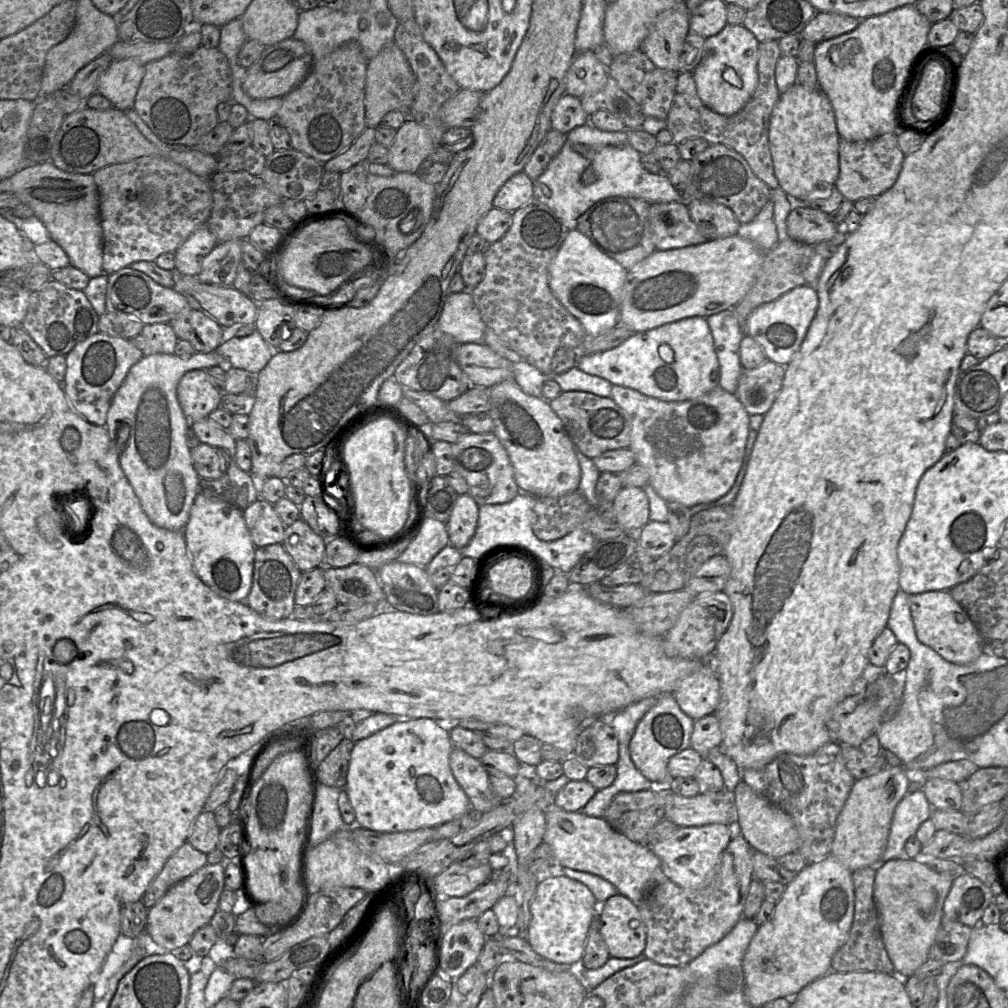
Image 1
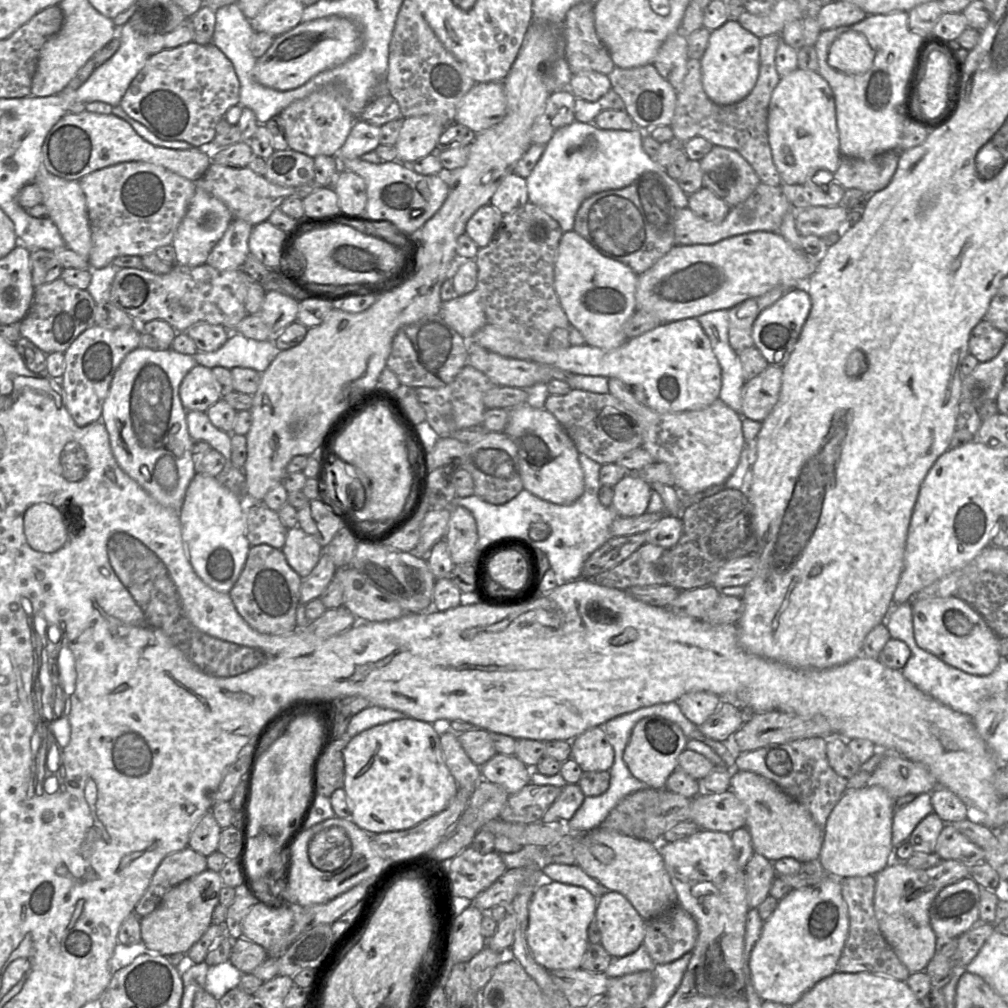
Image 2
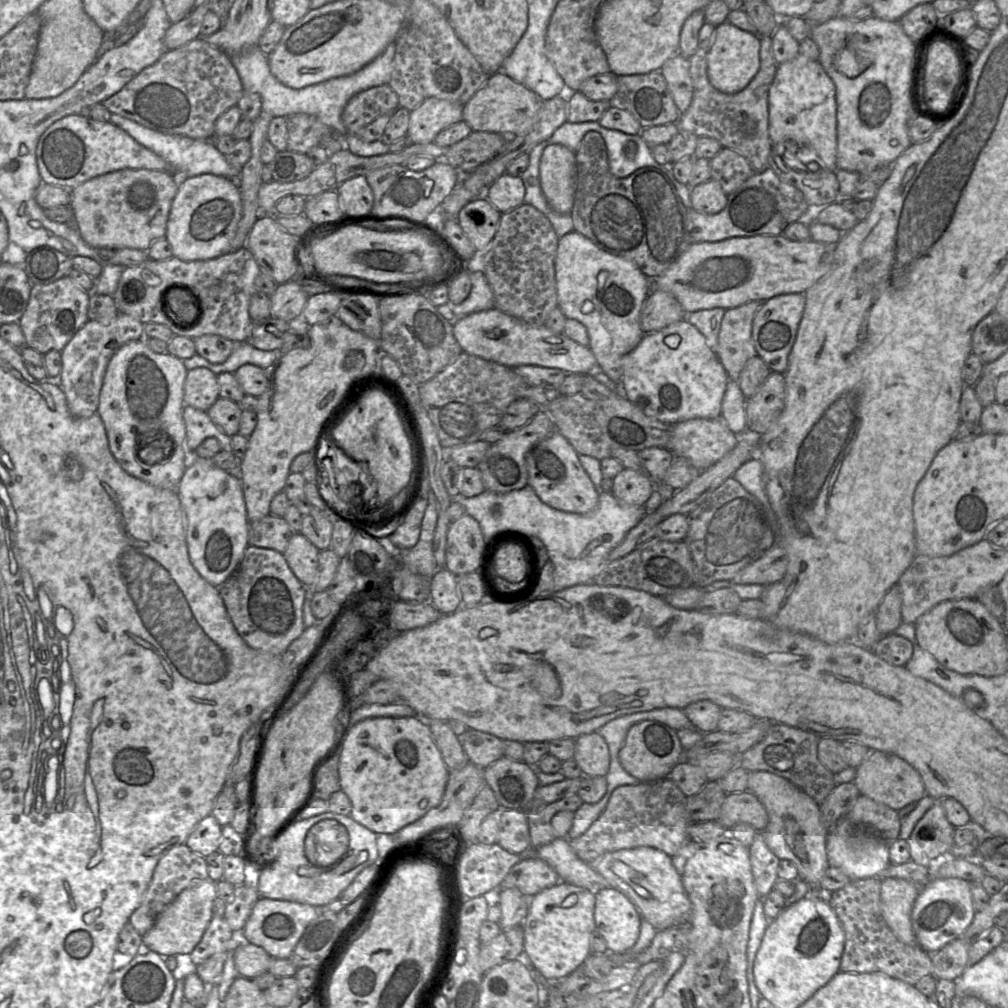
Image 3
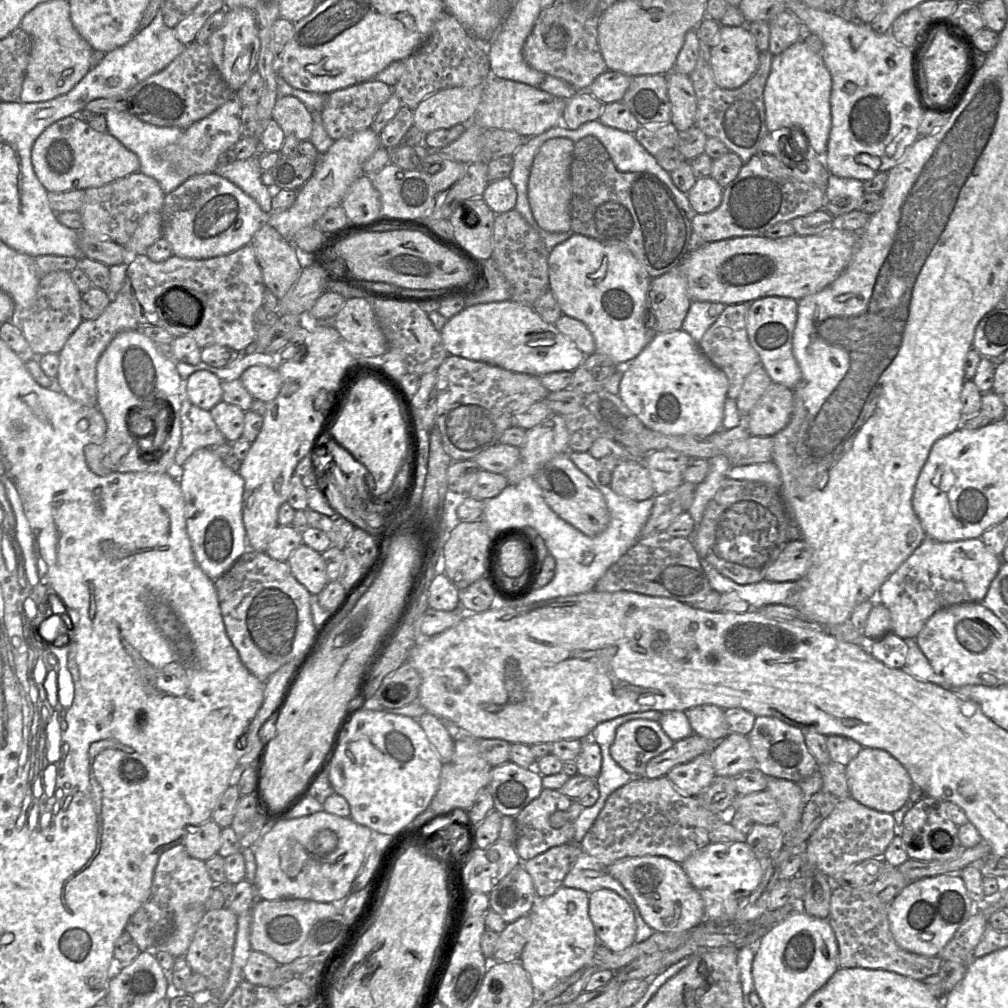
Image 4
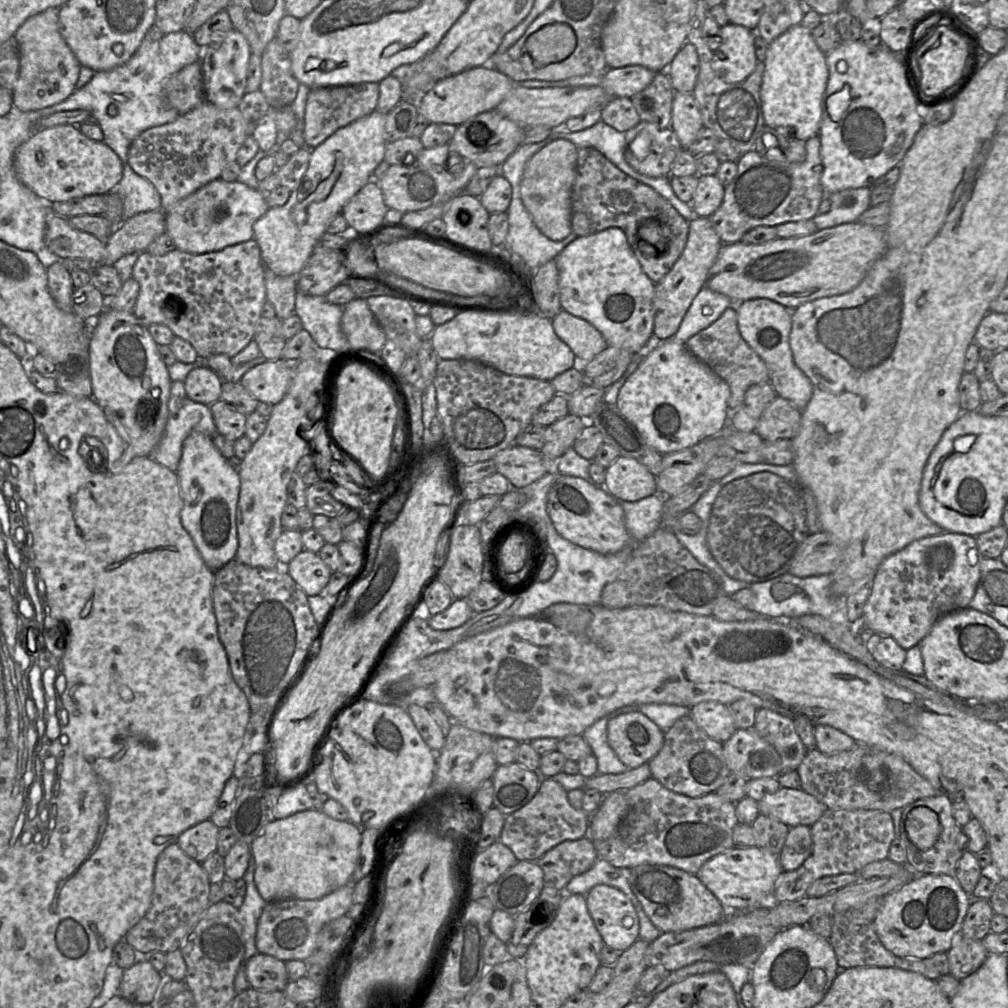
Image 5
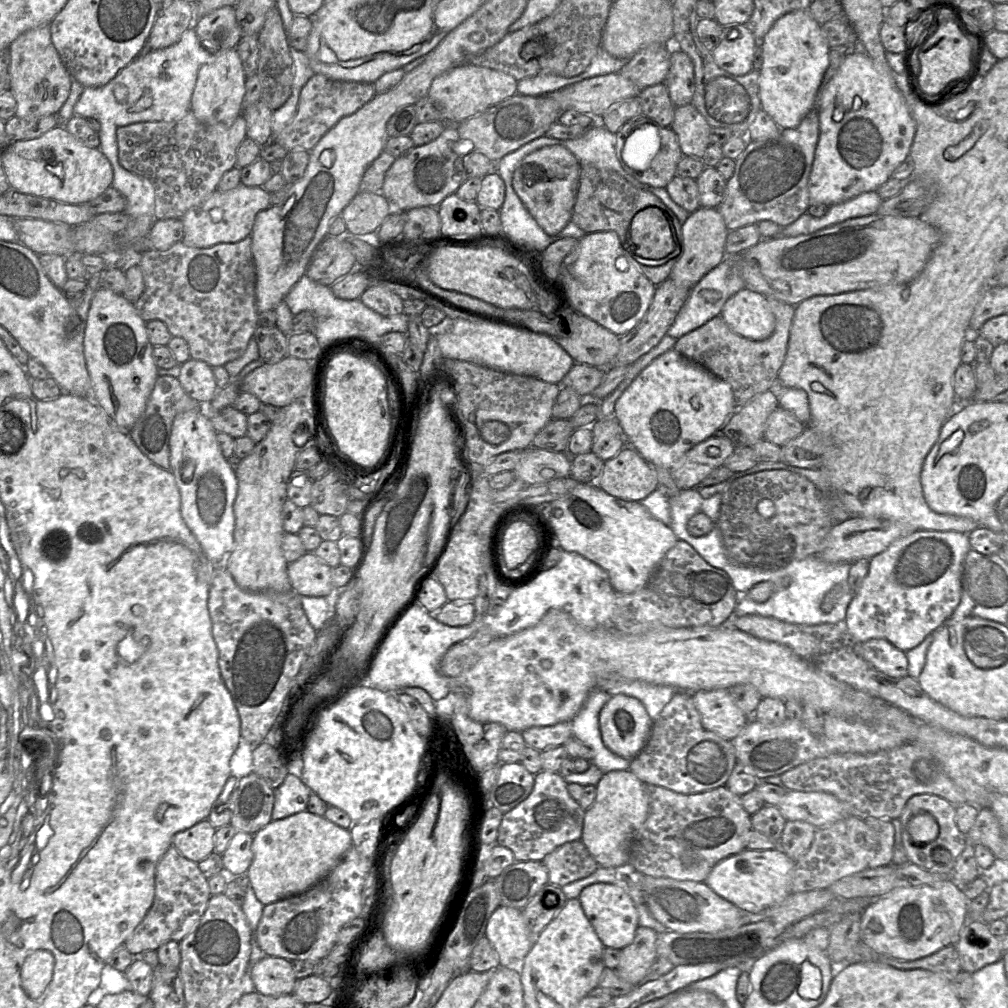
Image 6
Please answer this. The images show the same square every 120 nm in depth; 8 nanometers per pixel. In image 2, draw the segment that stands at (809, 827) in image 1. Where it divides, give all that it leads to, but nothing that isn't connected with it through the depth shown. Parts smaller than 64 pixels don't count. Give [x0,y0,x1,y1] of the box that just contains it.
[734,737,847,831]

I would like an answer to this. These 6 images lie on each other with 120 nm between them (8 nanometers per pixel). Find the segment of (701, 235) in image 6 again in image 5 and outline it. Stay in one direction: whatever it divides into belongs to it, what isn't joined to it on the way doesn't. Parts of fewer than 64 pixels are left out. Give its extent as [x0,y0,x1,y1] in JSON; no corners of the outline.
[653,217,723,340]

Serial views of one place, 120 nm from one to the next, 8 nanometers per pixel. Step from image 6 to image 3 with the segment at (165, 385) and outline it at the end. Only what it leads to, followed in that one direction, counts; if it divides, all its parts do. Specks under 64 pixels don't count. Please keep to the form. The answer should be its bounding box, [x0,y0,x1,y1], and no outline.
[183,405,232,454]

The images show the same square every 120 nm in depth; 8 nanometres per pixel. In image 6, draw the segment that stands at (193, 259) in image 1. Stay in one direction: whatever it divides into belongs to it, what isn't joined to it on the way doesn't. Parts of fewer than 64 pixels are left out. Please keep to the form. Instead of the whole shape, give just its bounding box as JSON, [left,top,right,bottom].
[180,184,271,248]

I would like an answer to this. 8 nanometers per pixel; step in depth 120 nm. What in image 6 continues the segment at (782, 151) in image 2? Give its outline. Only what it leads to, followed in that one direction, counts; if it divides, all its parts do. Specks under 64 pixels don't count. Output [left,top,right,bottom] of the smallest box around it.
[759,9,829,129]

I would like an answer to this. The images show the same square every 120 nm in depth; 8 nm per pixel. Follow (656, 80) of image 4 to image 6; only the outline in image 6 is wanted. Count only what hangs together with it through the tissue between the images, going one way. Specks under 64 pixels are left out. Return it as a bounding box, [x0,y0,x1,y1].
[637,82,675,127]

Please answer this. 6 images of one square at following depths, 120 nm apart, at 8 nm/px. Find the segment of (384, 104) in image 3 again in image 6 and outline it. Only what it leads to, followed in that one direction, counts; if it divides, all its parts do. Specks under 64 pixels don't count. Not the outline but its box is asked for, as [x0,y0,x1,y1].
[271,74,376,152]

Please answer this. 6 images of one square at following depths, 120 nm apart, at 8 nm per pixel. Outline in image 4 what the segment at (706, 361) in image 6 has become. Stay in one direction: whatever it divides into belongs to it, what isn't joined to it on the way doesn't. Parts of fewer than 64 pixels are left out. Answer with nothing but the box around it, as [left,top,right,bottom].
[698,303,760,400]

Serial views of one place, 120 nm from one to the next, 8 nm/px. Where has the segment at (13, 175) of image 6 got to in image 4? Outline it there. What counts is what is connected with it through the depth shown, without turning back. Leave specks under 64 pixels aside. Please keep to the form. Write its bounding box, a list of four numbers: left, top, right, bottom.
[31,115,140,192]

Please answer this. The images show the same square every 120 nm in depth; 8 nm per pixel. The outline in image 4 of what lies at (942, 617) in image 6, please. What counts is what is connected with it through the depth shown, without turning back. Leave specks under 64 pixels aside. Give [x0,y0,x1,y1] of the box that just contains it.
[876,538,1002,640]

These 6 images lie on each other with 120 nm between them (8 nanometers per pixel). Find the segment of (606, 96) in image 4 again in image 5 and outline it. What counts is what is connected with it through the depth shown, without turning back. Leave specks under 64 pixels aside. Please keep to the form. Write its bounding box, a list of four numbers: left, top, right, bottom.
[600,65,656,98]

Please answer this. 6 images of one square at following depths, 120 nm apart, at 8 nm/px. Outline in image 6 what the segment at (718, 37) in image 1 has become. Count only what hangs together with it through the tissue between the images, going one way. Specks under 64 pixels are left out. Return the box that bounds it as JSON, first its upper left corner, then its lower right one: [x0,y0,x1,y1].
[711,23,758,76]

